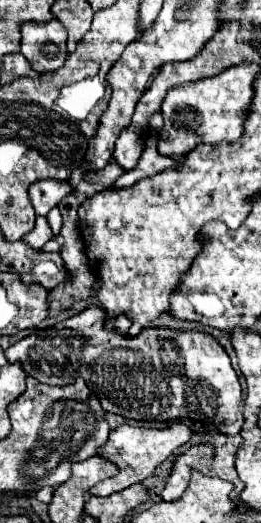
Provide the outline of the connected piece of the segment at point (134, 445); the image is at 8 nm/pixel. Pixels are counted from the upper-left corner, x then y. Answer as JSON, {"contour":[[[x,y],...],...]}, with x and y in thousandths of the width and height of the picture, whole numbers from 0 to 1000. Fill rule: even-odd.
{"contour":[[[663,807],[632,818],[548,818],[548,815],[456,815],[418,830],[418,845],[379,860],[379,872],[441,883],[448,891],[464,891],[464,902],[441,914],[410,914],[379,925],[364,925],[349,933],[349,945],[364,948],[410,948],[433,941],[456,941],[471,933],[494,933],[502,925],[548,922],[556,914],[571,914],[594,895],[632,883],[678,857],[693,857],[709,845],[724,845],[739,834],[739,818],[701,811],[701,807]]]}

